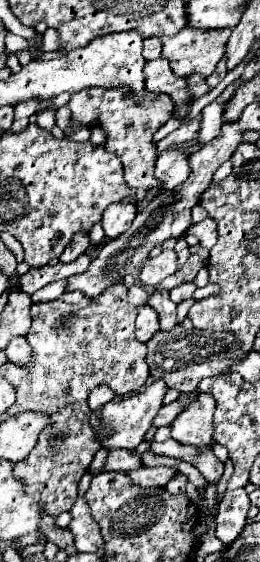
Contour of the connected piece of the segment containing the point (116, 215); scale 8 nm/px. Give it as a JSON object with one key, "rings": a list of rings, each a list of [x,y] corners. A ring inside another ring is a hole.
{"rings":[[[119,201],[119,203],[109,205],[109,207],[103,211],[103,219],[101,219],[105,237],[115,239],[115,237],[119,237],[123,231],[127,231],[129,225],[131,225],[131,221],[135,219],[135,213],[137,213],[137,205],[133,205],[133,203]]]}

